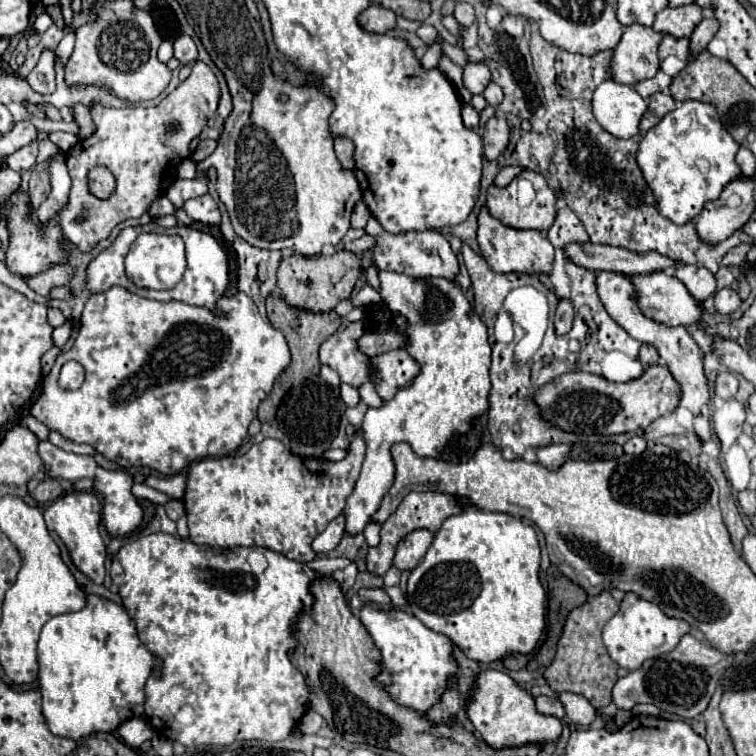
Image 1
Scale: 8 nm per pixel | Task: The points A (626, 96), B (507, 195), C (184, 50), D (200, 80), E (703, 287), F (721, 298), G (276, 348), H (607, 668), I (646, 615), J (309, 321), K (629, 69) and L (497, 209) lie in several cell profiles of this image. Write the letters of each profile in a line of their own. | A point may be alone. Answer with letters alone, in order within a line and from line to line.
A
B L
C
D
E
F
G
H
I
J
K

